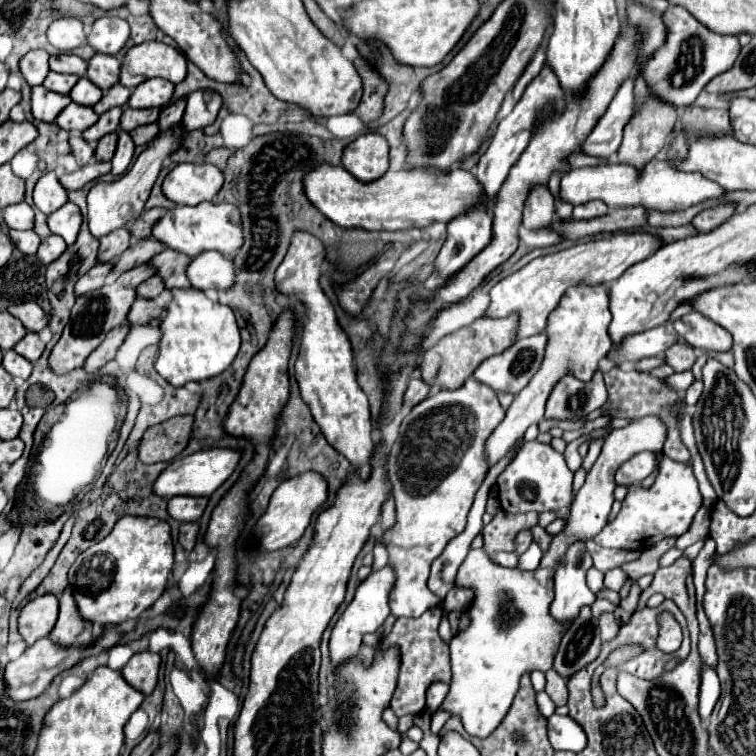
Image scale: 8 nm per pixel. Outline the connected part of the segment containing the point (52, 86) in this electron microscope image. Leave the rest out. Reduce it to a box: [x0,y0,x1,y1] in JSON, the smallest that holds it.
[43,73,77,95]

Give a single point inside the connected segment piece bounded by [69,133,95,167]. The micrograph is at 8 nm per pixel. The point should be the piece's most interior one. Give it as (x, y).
(83, 151)

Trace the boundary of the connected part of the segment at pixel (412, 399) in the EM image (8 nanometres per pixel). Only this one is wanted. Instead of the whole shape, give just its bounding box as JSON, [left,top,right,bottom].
[405,379,431,405]

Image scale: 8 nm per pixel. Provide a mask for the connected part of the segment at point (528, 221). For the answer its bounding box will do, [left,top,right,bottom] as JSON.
[523,185,555,231]

